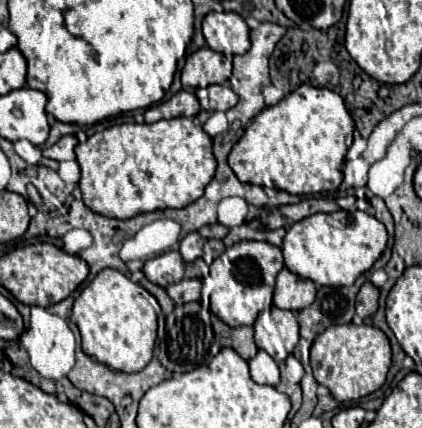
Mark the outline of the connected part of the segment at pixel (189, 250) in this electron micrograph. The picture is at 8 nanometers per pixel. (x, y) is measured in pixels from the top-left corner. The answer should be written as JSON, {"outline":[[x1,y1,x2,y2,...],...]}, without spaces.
{"outline":[[189,233,189,235,185,235,183,239,181,239,181,249,179,249,179,253,183,255,183,259,189,263,189,261,195,261,195,259,199,259,201,257,201,249,203,249,203,243,205,243,205,239,199,235,199,233]]}

